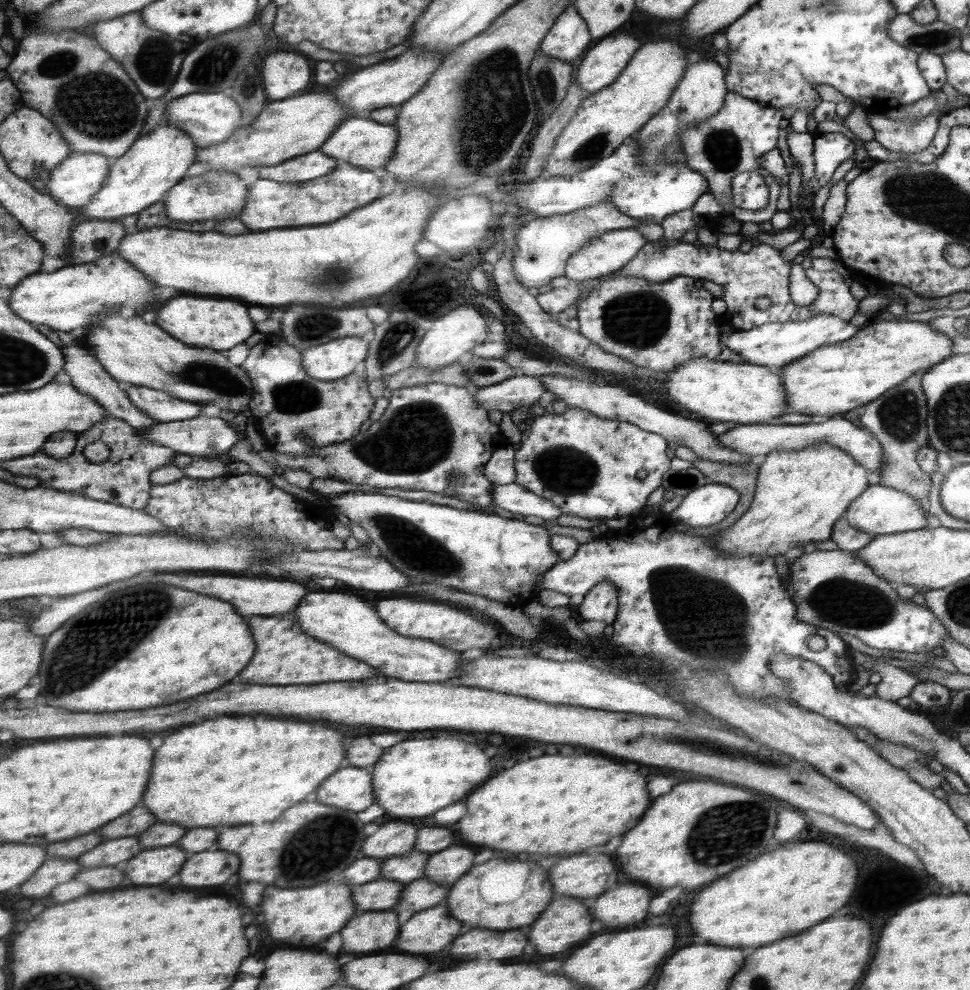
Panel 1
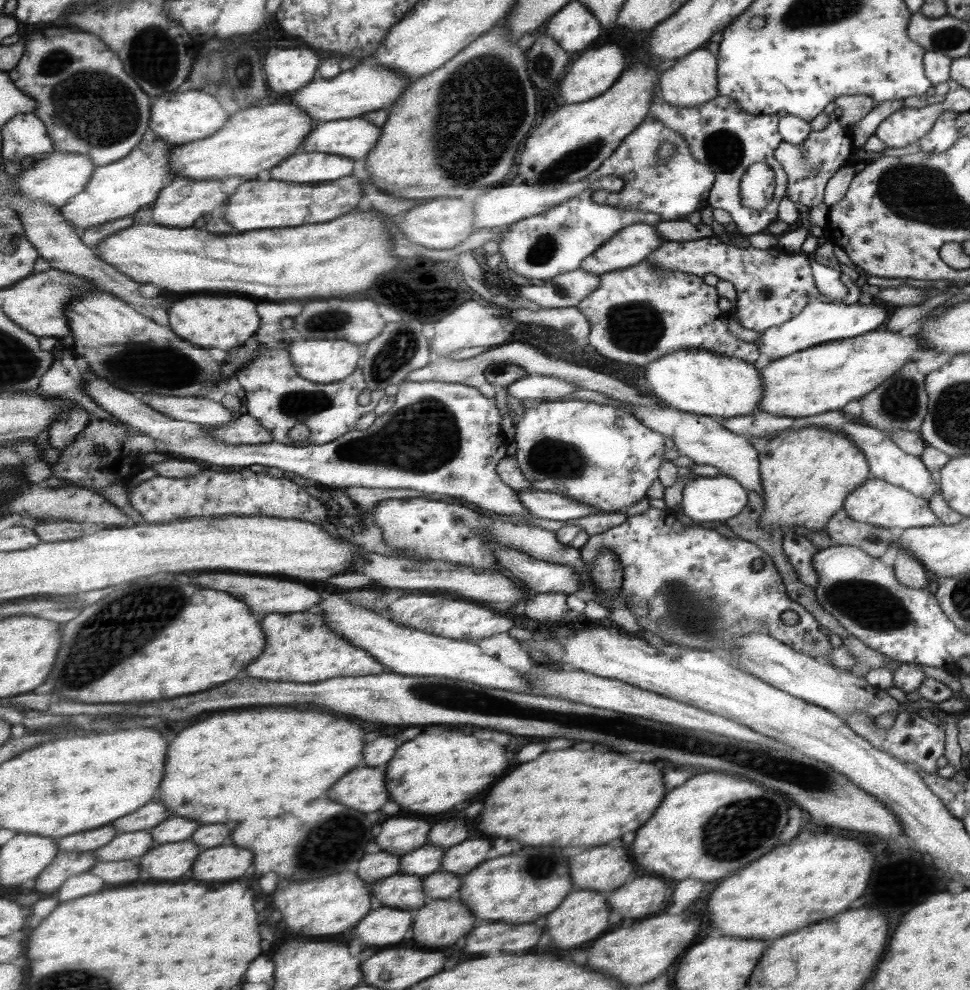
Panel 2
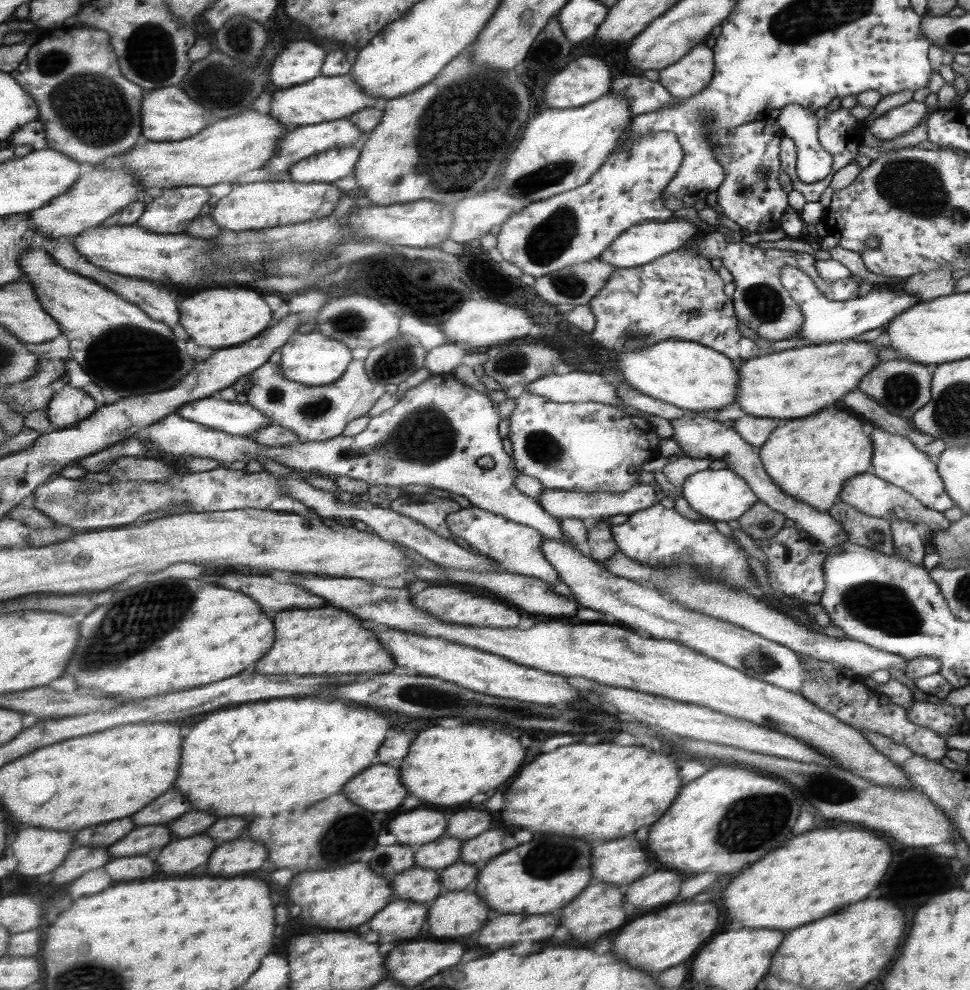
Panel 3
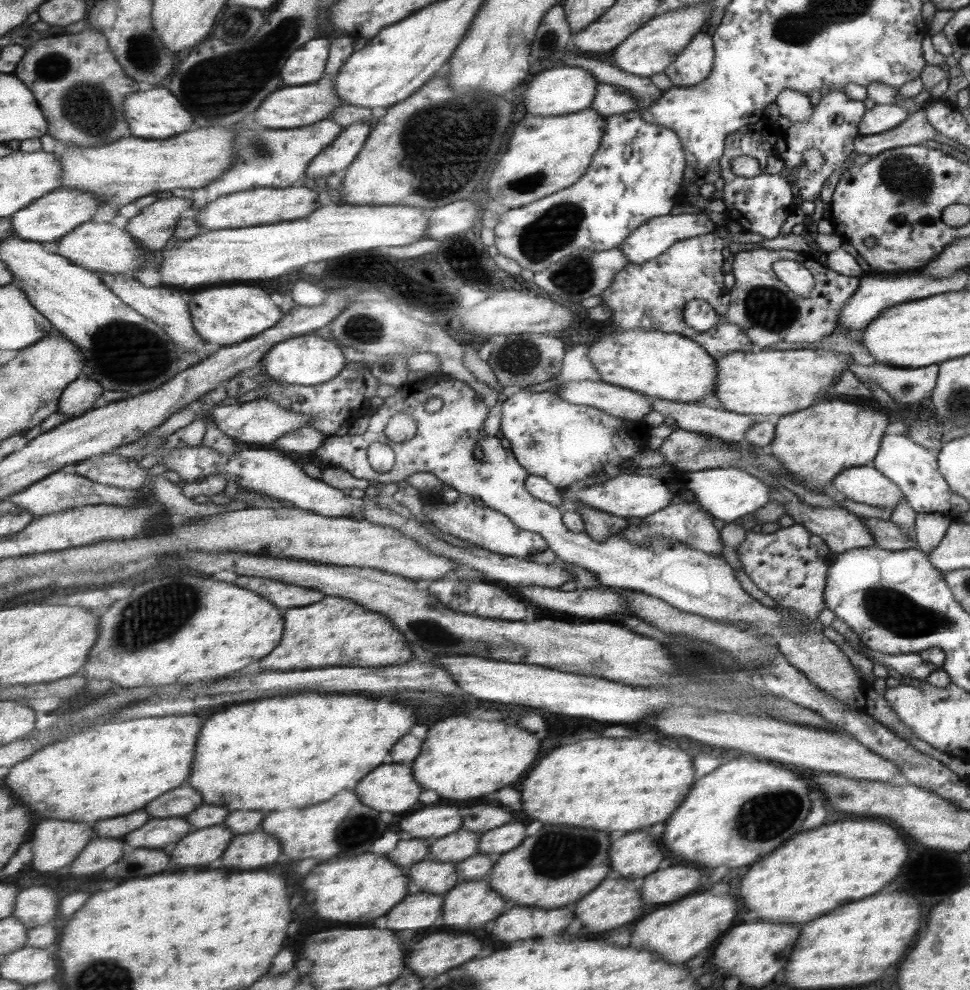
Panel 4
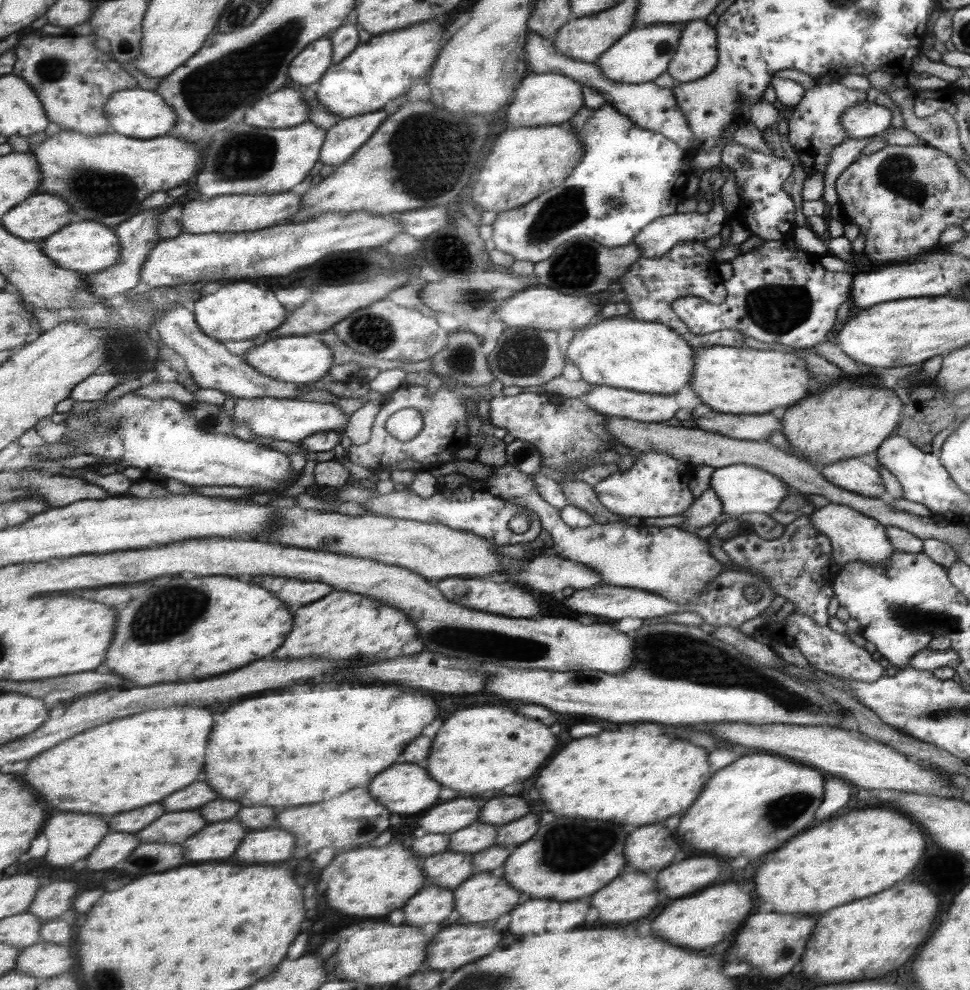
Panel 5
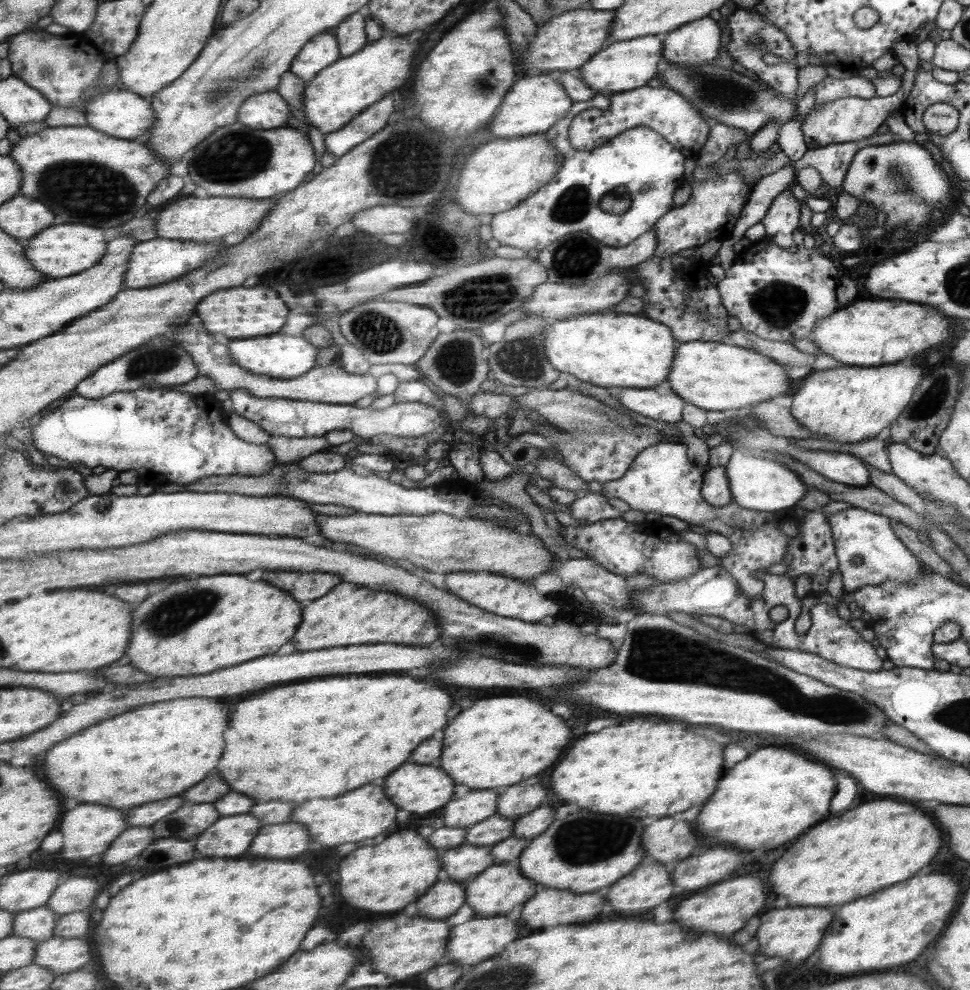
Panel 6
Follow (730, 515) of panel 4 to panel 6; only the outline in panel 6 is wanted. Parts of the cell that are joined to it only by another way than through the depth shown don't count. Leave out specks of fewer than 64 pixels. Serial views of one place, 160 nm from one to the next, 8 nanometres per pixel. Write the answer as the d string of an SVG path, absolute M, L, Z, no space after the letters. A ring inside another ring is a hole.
M733 450L724 470L730 482L732 500L747 510L775 512L779 509L793 508L799 500L806 496L807 486L801 477L781 463L752 455L750 452Z

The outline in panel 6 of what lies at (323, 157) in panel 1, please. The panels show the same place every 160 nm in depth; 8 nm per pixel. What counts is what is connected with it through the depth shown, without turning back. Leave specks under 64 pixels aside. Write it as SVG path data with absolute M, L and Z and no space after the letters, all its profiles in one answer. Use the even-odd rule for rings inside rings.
M391 93L382 101L364 110L342 129L325 136L326 152L331 153L335 158L341 158L350 153L356 146L373 138L377 132L381 132L387 126L393 110L395 106L393 106L393 94Z

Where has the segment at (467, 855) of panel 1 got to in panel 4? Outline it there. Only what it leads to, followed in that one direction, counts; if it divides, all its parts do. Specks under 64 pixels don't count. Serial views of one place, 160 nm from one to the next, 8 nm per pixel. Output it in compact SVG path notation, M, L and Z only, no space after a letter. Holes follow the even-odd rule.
M521 822L507 824L503 828L491 830L481 836L479 840L479 852L481 854L505 854L513 848L517 848L527 836L527 826Z

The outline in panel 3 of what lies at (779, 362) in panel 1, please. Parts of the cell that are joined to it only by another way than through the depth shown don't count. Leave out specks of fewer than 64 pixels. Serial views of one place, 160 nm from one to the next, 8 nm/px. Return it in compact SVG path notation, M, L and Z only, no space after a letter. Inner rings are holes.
M784 266L782 268L781 283L802 311L803 322L797 336L814 345L849 340L869 330L872 331L873 328L881 328L893 316L911 308L915 304L915 300L918 300L913 294L906 292L903 294L903 291L895 292L892 289L889 291L889 289L884 289L883 286L874 287L863 297L858 296L846 301L827 299L812 283L805 271L801 271L795 266Z

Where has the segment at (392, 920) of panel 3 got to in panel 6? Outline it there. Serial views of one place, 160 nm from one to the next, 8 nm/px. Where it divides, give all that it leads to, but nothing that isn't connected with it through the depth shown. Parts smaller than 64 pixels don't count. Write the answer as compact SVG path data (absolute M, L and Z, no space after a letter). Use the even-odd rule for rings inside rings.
M439 882L417 902L419 914L425 918L449 918L465 904L465 886L457 882Z

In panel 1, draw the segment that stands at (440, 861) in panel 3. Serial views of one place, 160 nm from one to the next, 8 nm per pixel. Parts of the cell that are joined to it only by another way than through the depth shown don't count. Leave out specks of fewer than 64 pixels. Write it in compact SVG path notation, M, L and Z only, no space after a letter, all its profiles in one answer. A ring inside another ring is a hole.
M411 852L409 856L385 860L382 876L387 880L393 880L393 882L409 884L413 880L425 876L427 860L429 860L429 854L421 854L421 852Z

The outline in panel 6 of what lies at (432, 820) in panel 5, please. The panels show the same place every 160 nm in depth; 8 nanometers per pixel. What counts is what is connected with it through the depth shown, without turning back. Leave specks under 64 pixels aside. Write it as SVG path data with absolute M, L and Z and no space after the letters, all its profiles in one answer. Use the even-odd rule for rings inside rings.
M473 790L463 800L451 800L451 806L445 806L445 826L449 828L467 828L477 822L487 820L497 812L499 794L493 790Z

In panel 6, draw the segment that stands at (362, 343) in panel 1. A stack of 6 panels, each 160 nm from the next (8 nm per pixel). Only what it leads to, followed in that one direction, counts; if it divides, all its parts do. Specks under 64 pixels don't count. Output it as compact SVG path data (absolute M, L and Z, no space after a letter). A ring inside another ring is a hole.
M270 334L243 340L237 339L231 342L229 348L234 360L237 361L244 369L250 370L252 373L271 378L283 380L299 378L319 365L319 348L313 346L313 344L303 336L291 336L291 334Z

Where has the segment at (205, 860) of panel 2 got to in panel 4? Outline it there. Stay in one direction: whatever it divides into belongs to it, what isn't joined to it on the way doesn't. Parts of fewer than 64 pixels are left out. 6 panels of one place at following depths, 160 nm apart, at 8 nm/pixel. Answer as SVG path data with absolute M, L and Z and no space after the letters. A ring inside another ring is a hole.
M265 832L237 836L223 854L223 866L231 870L255 870L273 864L281 856L281 844Z

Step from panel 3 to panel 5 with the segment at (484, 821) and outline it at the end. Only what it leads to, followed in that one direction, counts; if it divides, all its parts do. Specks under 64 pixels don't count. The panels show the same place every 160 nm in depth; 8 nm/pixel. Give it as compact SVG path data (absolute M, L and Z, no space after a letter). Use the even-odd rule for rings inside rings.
M503 796L503 798L493 798L491 802L485 804L481 820L493 826L505 826L509 822L523 818L527 812L529 812L529 804L523 798Z

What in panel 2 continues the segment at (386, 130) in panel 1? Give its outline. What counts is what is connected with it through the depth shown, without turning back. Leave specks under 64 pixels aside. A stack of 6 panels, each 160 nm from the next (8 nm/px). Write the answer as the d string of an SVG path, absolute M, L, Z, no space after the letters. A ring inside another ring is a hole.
M357 117L345 120L318 121L302 146L303 152L338 154L351 160L367 160L382 137L382 127Z

